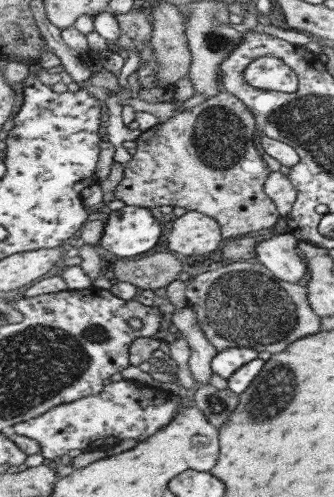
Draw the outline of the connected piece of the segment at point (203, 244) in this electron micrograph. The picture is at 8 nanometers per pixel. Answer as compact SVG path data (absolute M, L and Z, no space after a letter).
M200 211L178 217L168 235L168 249L182 255L205 255L220 249L224 239L218 220Z

